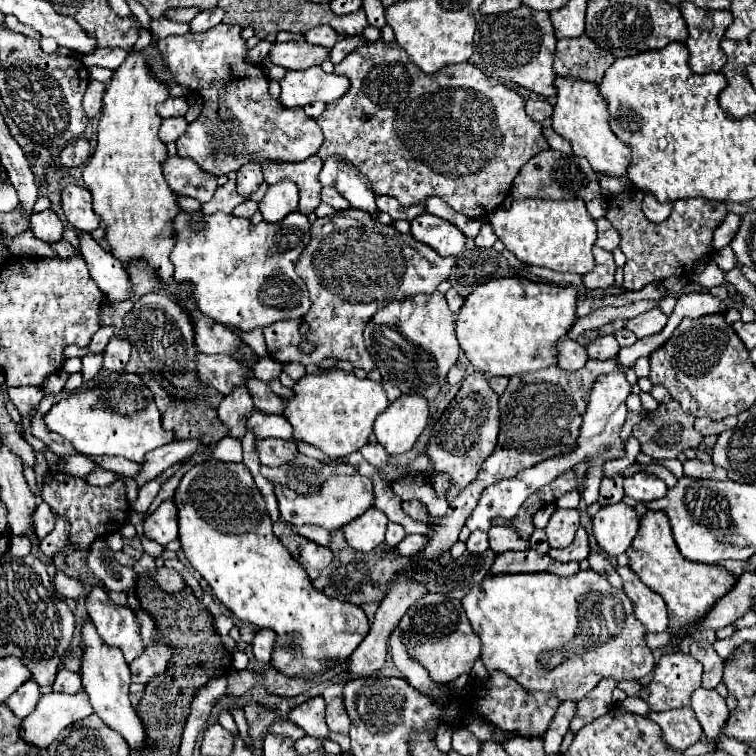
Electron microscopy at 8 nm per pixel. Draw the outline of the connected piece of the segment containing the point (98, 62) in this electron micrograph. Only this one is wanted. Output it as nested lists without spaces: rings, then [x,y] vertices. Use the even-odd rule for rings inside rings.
[[[100,48],[100,52],[90,52],[82,56],[82,62],[92,68],[92,66],[100,66],[100,68],[108,68],[108,70],[116,70],[124,58],[126,58],[126,50],[122,48]]]

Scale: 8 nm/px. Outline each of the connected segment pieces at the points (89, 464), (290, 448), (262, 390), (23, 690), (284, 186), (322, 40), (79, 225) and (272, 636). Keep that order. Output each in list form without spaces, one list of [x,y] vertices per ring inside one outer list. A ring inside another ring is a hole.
[[[84,454],[66,456],[64,460],[66,460],[66,464],[58,464],[56,470],[66,470],[66,472],[72,472],[74,476],[80,476],[80,478],[84,478],[90,470],[96,470],[96,464],[92,460],[88,460]]]
[[[268,438],[268,440],[260,440],[256,442],[258,450],[260,450],[260,460],[264,466],[284,466],[284,464],[292,464],[298,458],[298,448],[292,440],[276,440],[276,438]]]
[[[248,378],[246,380],[246,388],[254,400],[254,406],[260,408],[266,414],[282,414],[282,398],[278,394],[274,394],[266,382],[258,380],[258,378]]]
[[[28,680],[28,684],[22,684],[20,690],[16,690],[6,704],[12,708],[12,712],[20,718],[26,718],[28,712],[34,712],[38,700],[40,700],[40,686],[34,680]]]
[[[280,180],[268,186],[268,192],[260,200],[260,212],[266,222],[280,222],[286,214],[298,210],[298,188],[292,180]]]
[[[316,26],[316,28],[312,28],[306,36],[306,42],[310,42],[310,44],[314,44],[314,46],[322,46],[322,48],[332,48],[332,44],[336,44],[336,40],[338,40],[338,36],[336,36],[336,32],[332,32],[332,28],[328,28],[328,26]]]
[[[66,184],[62,190],[62,210],[68,224],[78,232],[92,232],[98,228],[100,218],[92,210],[92,196],[88,188]]]
[[[260,630],[260,632],[256,632],[254,642],[252,642],[252,652],[254,652],[256,660],[260,660],[264,664],[270,664],[274,640],[276,640],[276,632],[274,630]]]

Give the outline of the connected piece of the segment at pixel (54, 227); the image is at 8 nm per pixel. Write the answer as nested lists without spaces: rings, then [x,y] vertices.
[[[52,210],[34,214],[30,218],[30,230],[42,242],[56,242],[62,238],[62,222]]]

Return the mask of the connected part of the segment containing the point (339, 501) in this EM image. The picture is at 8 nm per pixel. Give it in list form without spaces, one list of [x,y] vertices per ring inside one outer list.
[[[334,474],[330,476],[322,488],[318,488],[312,494],[296,494],[284,484],[274,484],[276,500],[280,506],[280,516],[294,526],[304,526],[304,524],[316,524],[328,530],[338,530],[346,526],[350,520],[356,516],[364,514],[372,504],[374,504],[374,494],[372,494],[372,480],[360,474],[346,476],[346,474]]]

